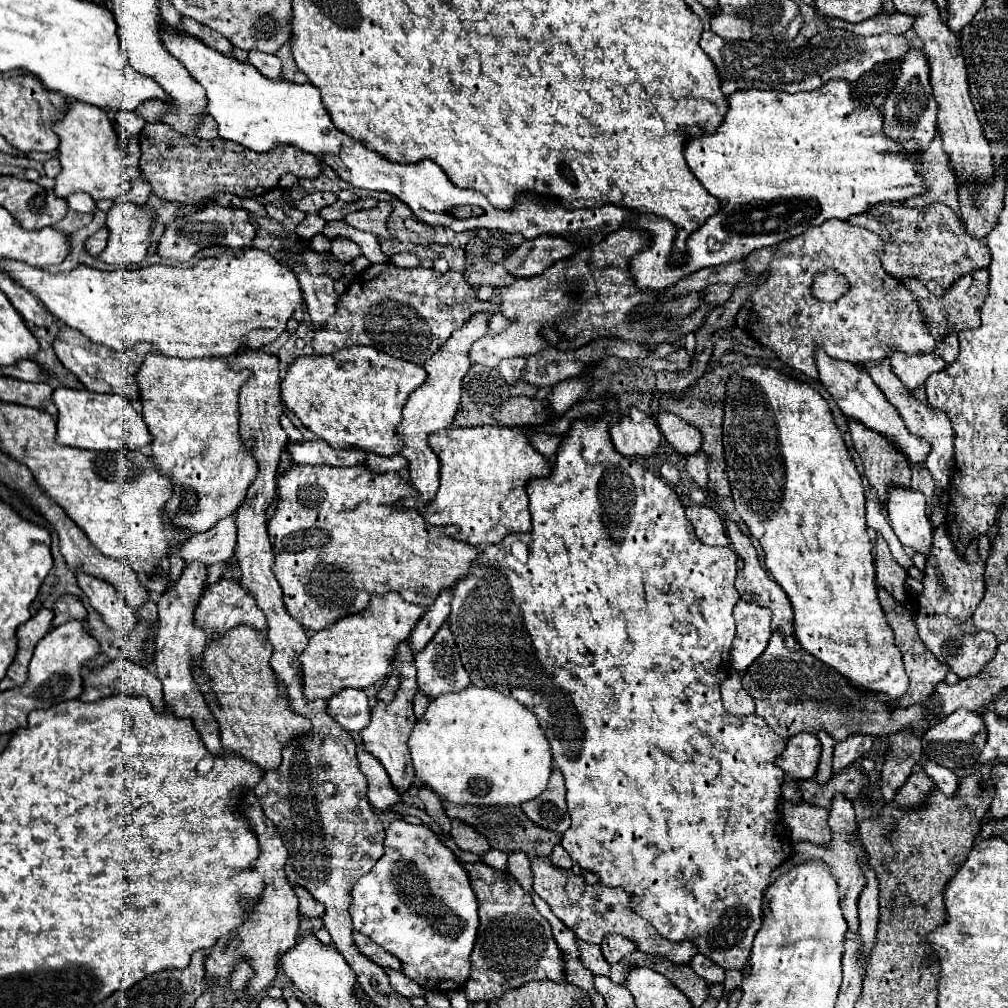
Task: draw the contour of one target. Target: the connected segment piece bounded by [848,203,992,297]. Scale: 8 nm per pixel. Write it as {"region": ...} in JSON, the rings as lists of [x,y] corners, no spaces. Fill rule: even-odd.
{"region":[[[886,203],[876,207],[872,215],[852,215],[848,223],[866,227],[884,241],[884,247],[880,249],[880,261],[888,275],[892,277],[914,275],[926,285],[926,289],[932,295],[938,297],[944,295],[944,291],[962,275],[988,267],[992,257],[988,255],[988,245],[984,241],[972,239],[964,223],[960,223],[956,211],[952,211],[944,203],[932,203],[916,209]]]}

